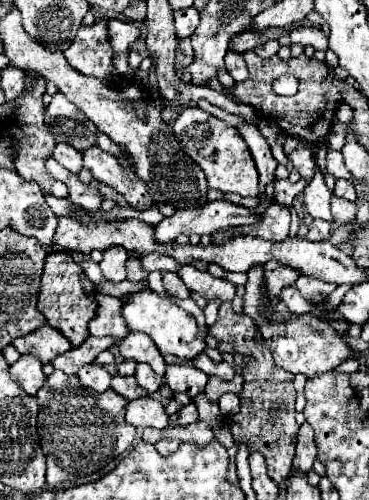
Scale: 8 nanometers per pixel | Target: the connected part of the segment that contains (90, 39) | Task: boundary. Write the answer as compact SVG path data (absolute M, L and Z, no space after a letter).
M104 17L102 21L94 25L82 25L78 29L76 39L64 53L68 63L84 73L98 79L114 81L118 77L116 69L112 69L112 45L108 45L108 21L110 17Z

